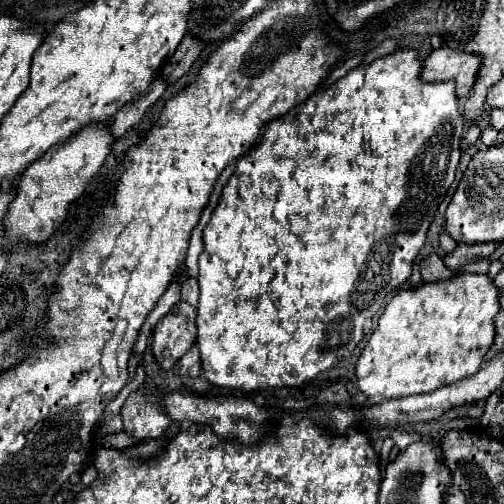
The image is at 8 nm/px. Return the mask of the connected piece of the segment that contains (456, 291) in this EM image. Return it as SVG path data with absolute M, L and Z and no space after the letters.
M459 273L445 281L423 283L415 289L399 291L379 317L379 325L373 331L357 361L359 389L367 395L381 395L385 399L401 399L417 393L431 393L439 387L451 385L479 371L485 353L495 339L493 317L499 313L499 289L487 275Z

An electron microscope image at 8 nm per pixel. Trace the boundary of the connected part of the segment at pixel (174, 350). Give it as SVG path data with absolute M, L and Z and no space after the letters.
M179 301L153 331L153 355L161 369L169 371L195 343L197 311Z

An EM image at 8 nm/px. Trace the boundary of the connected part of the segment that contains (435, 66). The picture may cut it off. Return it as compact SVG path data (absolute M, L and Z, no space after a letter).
M449 47L435 49L425 61L423 61L423 81L447 81L455 79L457 83L457 97L465 101L475 85L477 71L481 67L481 57L475 53L455 51Z

